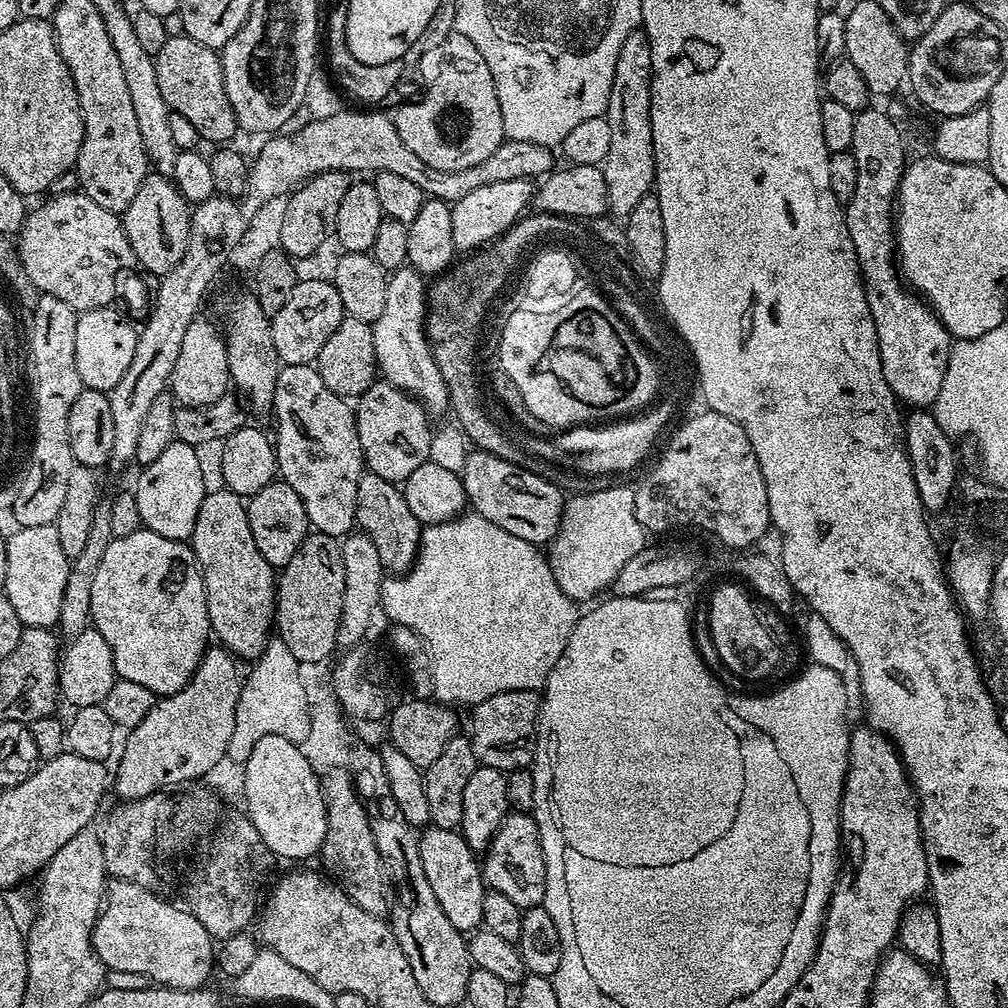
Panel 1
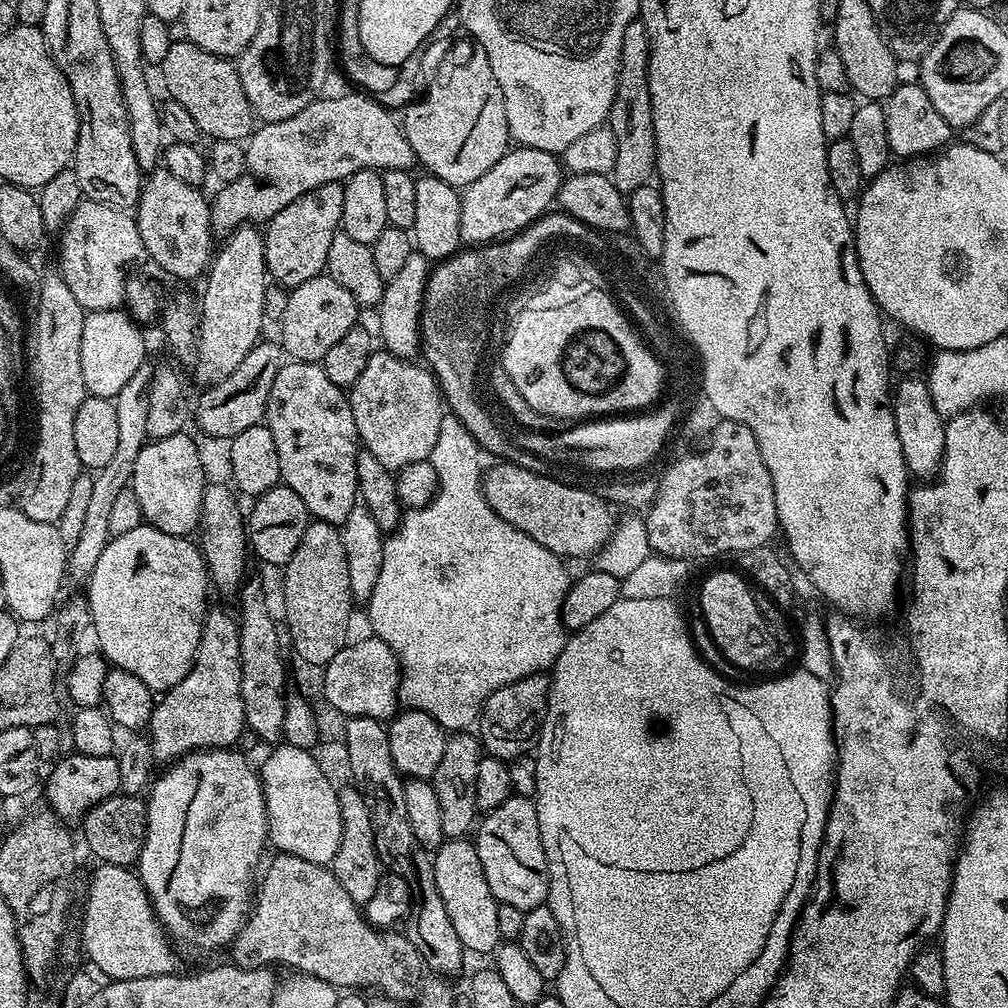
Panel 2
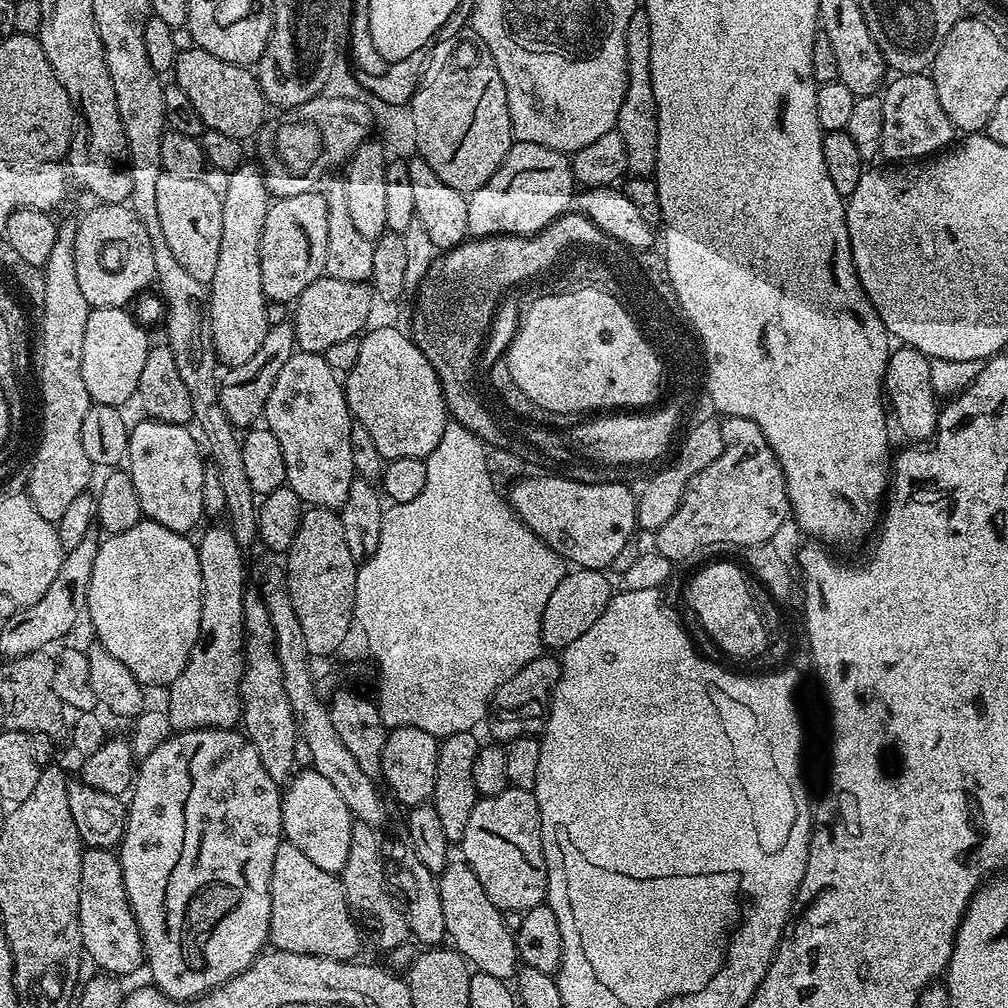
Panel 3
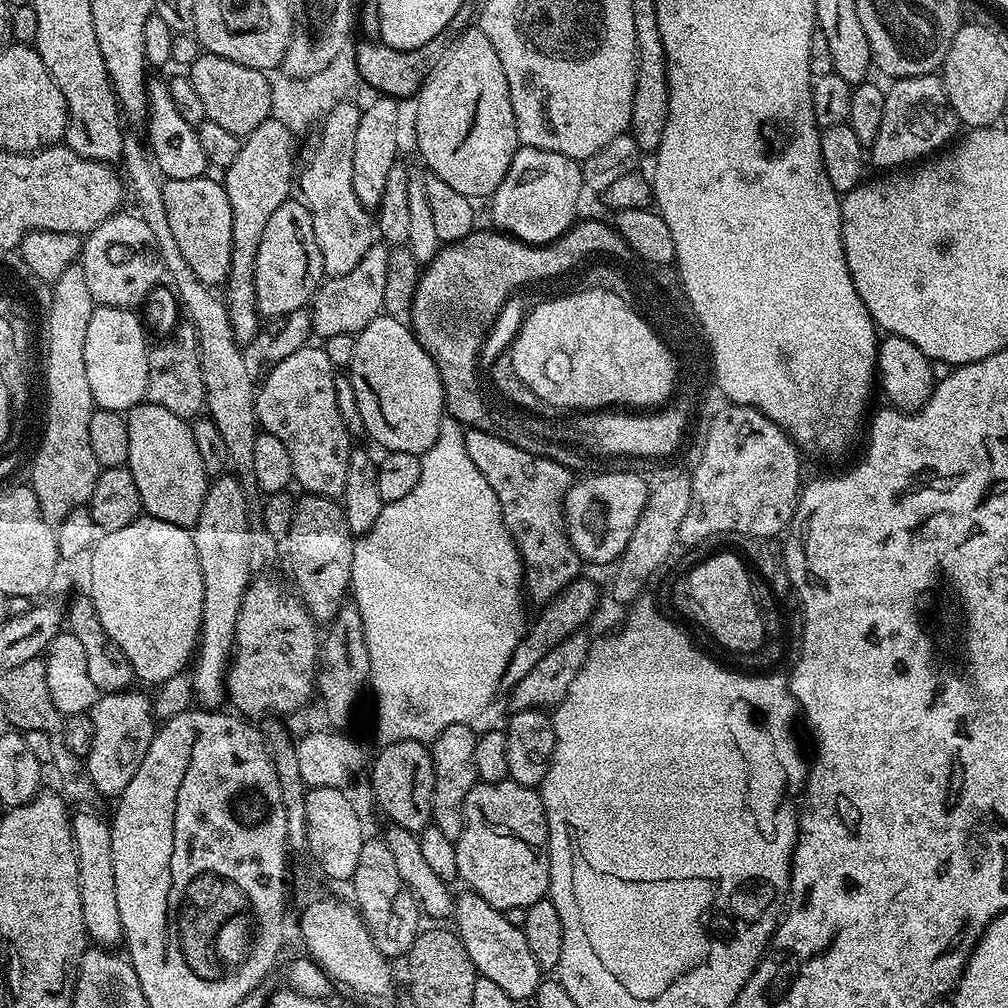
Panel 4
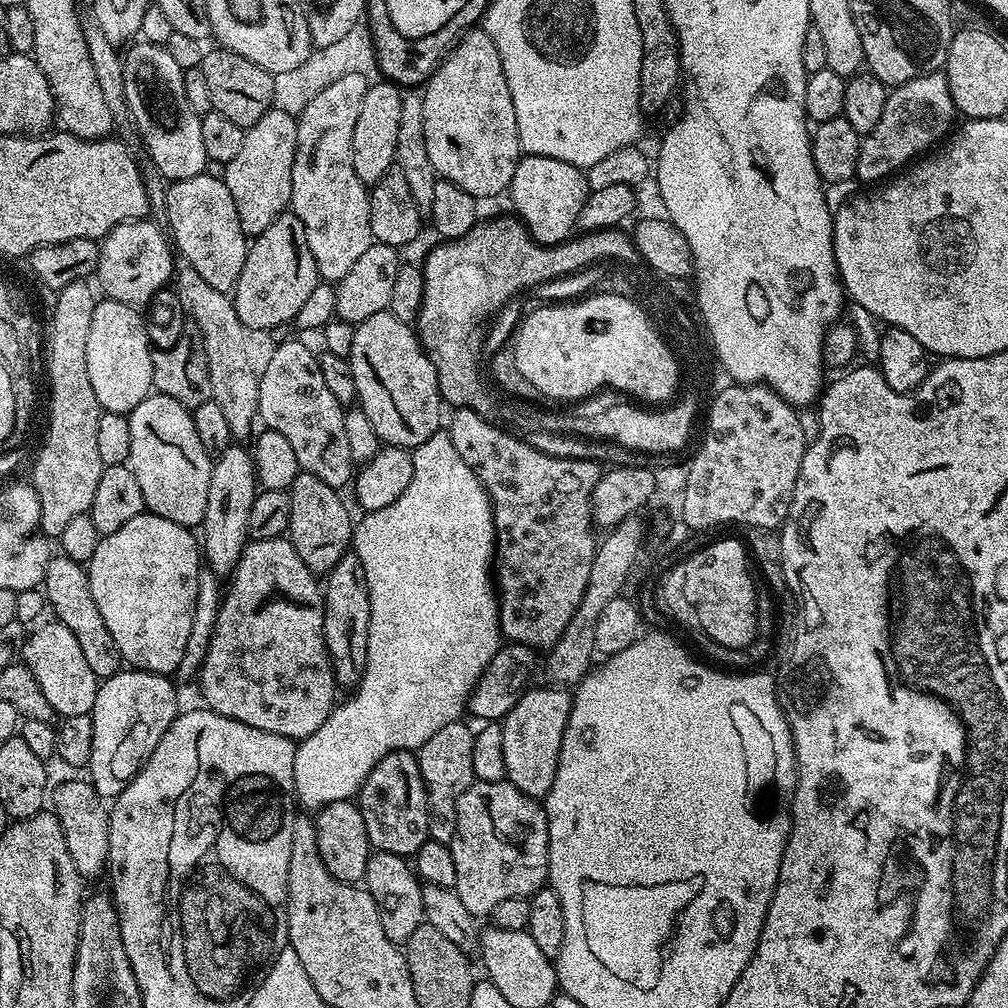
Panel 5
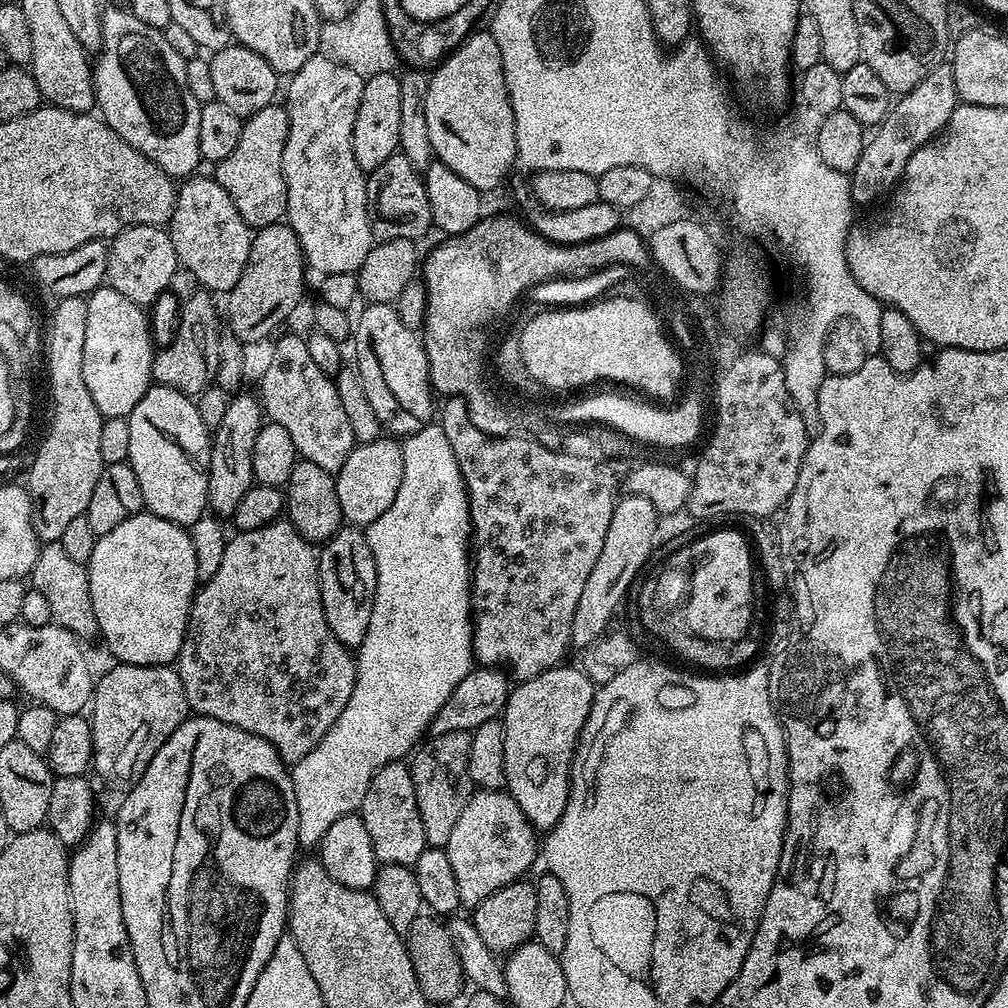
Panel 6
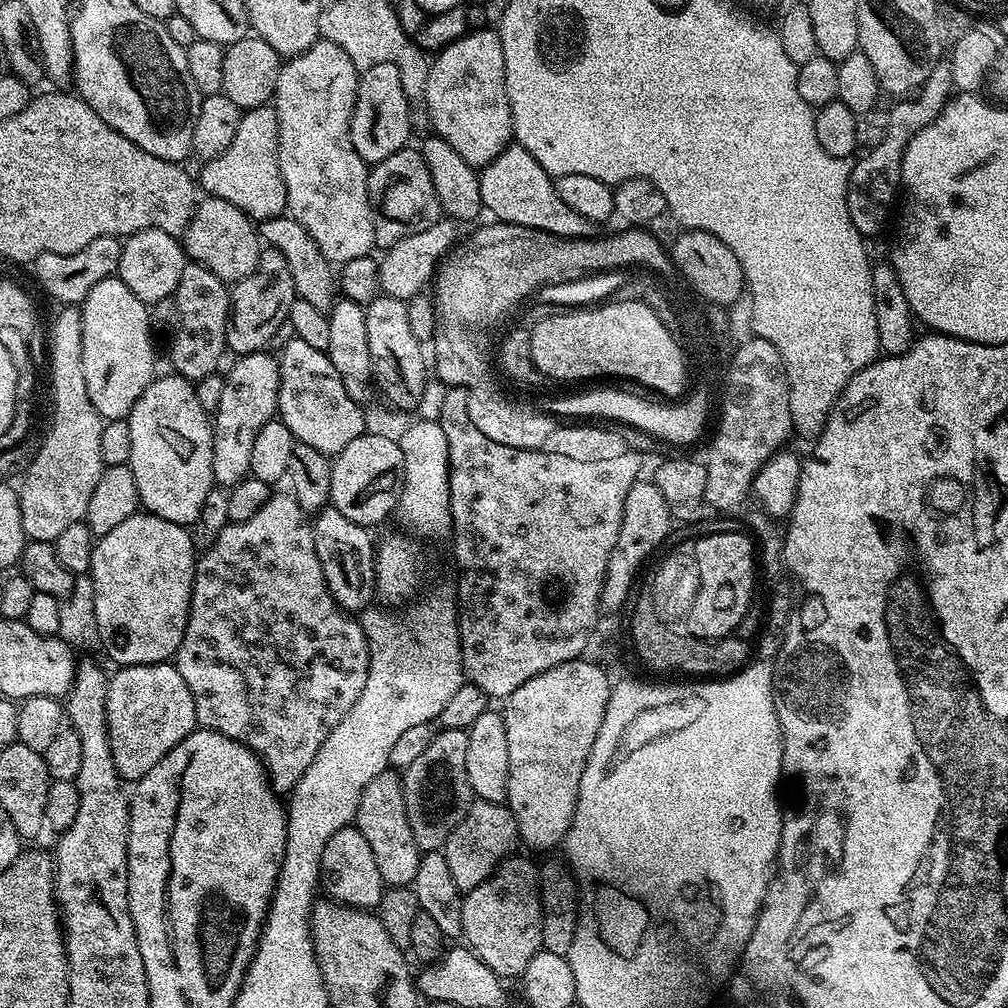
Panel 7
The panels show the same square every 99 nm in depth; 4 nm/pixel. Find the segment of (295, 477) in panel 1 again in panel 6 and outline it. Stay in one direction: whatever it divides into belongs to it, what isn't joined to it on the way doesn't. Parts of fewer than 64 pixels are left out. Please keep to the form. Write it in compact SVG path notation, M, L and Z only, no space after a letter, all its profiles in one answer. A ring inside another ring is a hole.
M303 335L284 336L277 342L260 376L258 399L267 419L290 434L297 457L322 466L322 470L339 472L358 443L354 430L350 430L350 418L346 418L346 410L338 399L335 379L310 359L308 341Z

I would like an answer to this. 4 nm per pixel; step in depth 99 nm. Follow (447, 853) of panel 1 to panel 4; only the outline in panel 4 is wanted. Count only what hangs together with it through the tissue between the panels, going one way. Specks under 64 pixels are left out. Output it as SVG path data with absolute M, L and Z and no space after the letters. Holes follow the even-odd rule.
M464 890L461 896L459 893L455 897L455 920L454 931L466 948L466 953L469 954L470 962L476 967L477 973L490 978L502 990L506 990L506 994L510 994L512 1000L517 1002L531 1001L540 985L542 970L538 966L538 962L534 962L534 954L530 954L530 946L526 946L526 934L523 928L510 926L510 922L506 922L504 914L499 908L490 906L490 902L486 902L486 898L482 898L478 893L471 890Z

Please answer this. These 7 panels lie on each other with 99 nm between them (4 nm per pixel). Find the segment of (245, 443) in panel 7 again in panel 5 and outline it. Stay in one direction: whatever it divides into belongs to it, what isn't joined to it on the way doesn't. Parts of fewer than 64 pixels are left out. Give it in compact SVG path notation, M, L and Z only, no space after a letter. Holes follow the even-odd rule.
M239 443L228 445L222 454L212 461L210 474L210 490L206 490L206 514L202 531L202 560L207 567L213 569L220 578L227 577L236 569L238 558L242 554L248 538L248 515L250 506L254 506L254 498L258 491L256 483L256 467L252 461L252 453L247 447L239 448Z

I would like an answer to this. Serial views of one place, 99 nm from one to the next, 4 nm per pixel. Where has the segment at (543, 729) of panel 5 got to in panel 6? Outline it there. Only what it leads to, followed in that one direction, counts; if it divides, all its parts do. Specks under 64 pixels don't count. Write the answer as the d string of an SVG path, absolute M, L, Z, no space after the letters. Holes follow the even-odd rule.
M557 666L529 680L519 681L509 691L502 713L506 730L506 791L537 830L554 827L558 818L562 818L562 810L566 810L572 755L576 753L580 732L596 696L596 688L587 674L576 666L564 667Z

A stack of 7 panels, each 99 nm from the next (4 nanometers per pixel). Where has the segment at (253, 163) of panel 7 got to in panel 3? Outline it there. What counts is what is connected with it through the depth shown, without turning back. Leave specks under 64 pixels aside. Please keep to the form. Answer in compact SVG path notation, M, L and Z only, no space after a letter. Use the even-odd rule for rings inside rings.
M245 162L227 173L228 185L222 188L222 246L218 248L218 270L208 294L208 322L212 325L212 341L216 347L216 359L228 368L242 366L254 354L266 338L269 322L266 318L266 306L269 301L262 290L262 266L260 265L260 247L262 246L262 226L266 226L266 214L270 203L267 182L264 173L254 163Z

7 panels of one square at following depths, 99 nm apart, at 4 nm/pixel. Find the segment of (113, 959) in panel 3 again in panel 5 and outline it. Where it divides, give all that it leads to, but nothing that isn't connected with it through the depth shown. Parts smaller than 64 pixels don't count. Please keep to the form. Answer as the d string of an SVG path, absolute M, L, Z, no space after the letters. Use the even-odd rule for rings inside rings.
M87 779L68 780L60 784L50 796L51 811L56 813L62 826L62 834L66 838L66 850L70 850L70 858L74 858L74 866L81 878L96 876L105 871L108 863L108 813L109 805L96 793L96 787Z

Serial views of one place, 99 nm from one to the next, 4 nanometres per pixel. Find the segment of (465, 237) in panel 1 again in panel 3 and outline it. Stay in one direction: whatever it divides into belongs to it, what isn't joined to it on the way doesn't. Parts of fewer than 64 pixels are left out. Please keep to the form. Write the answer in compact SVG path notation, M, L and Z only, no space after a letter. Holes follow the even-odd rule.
M534 142L513 143L502 166L498 166L492 177L468 196L466 222L469 233L476 238L532 236L573 207L577 188L572 165L565 153Z

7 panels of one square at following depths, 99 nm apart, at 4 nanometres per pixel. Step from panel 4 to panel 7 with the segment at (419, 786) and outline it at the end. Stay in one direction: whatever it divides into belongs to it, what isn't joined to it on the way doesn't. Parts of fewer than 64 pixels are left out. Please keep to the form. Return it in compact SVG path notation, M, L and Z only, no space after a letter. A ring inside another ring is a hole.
M389 770L370 778L370 786L366 786L360 795L354 827L370 842L370 850L374 850L374 863L378 866L378 874L382 874L385 885L402 888L411 885L414 874L418 874L418 862L421 858L418 842L414 842L414 834L410 831L410 822L406 818L406 798L402 798L404 781L401 773Z

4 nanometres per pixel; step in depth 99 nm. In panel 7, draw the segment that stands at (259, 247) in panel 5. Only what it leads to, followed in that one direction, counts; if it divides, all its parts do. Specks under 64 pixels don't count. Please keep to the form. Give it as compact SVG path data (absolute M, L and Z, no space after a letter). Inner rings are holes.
M265 247L252 273L231 285L226 337L227 351L236 352L237 357L242 357L251 352L267 349L272 335L280 327L285 327L290 314L290 306L296 299L298 297L286 258L278 249Z

